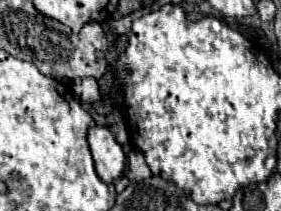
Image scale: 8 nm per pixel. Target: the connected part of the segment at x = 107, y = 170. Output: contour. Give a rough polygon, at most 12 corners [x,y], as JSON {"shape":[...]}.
{"shape":[[108,127],[88,129],[98,177],[114,183],[124,173],[126,155]]}

